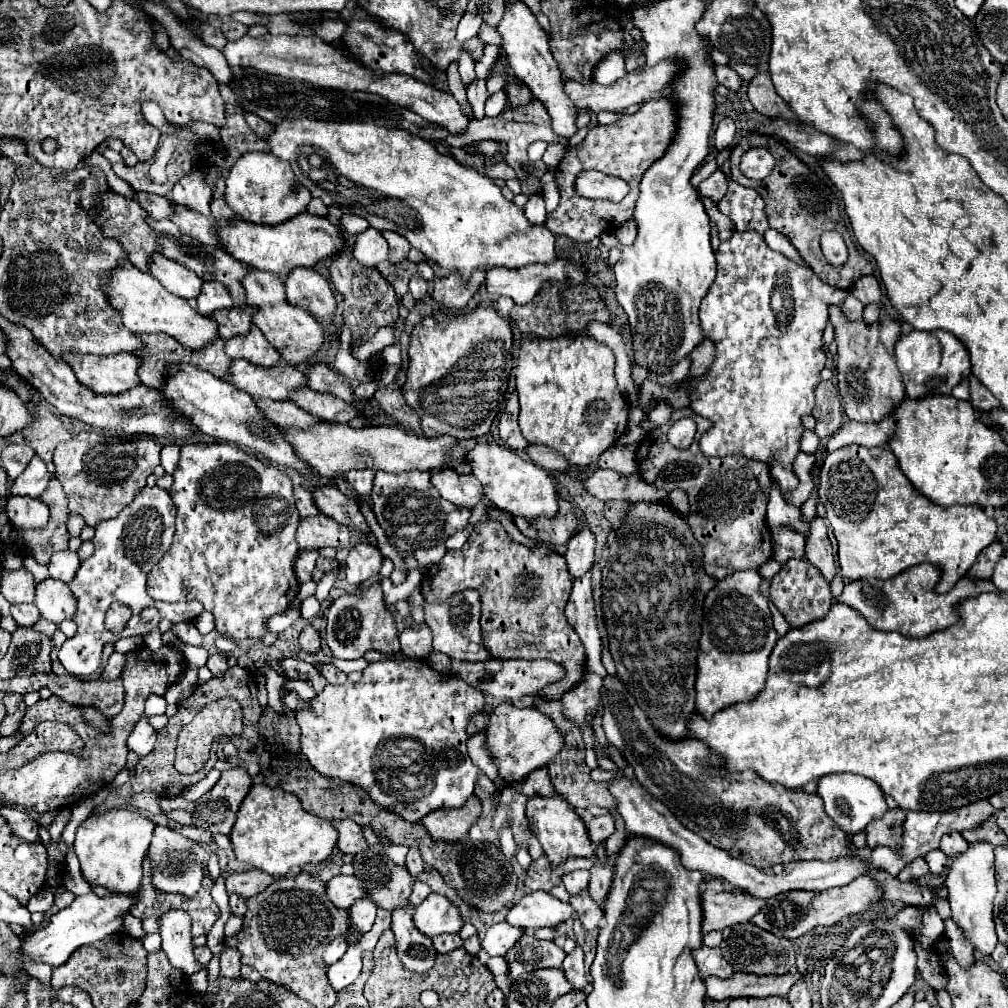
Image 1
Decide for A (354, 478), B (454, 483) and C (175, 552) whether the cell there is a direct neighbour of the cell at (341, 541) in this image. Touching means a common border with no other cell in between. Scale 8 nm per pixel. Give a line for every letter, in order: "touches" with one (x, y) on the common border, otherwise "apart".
A: apart
B: apart
C: touches (295, 535)

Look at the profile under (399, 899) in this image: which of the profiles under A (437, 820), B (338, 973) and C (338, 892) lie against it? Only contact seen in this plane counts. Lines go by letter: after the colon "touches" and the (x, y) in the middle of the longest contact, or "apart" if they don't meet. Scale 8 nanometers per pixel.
A: apart
B: touches (385, 910)
C: touches (361, 884)

